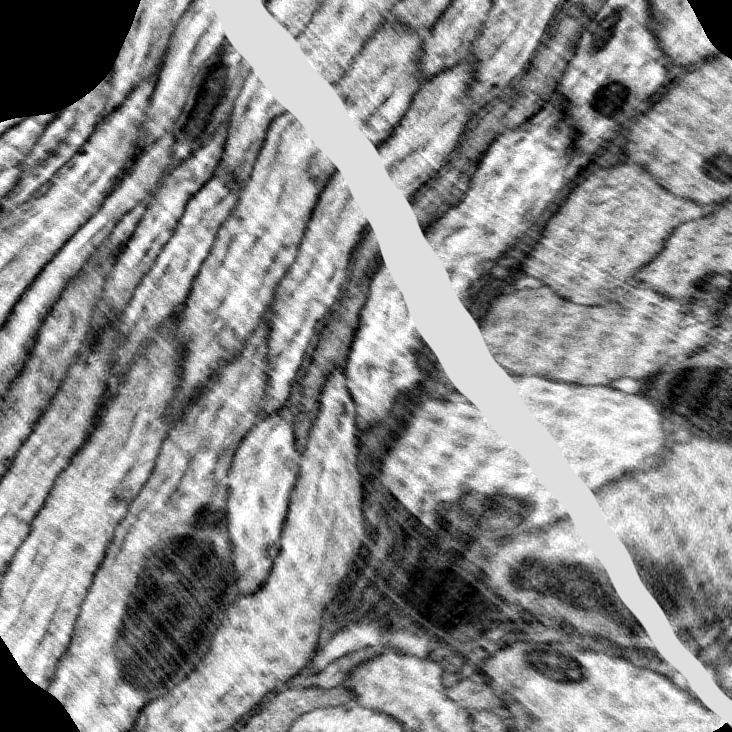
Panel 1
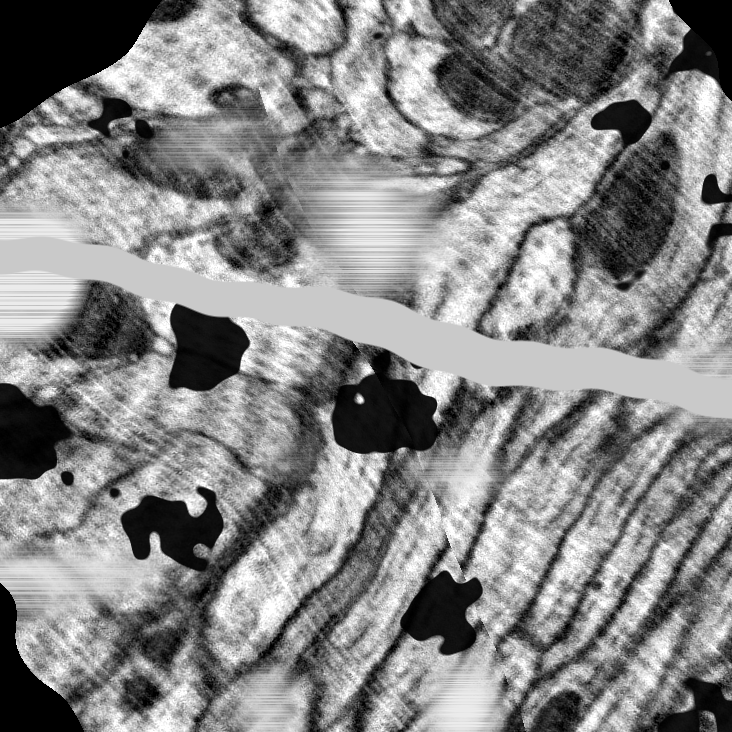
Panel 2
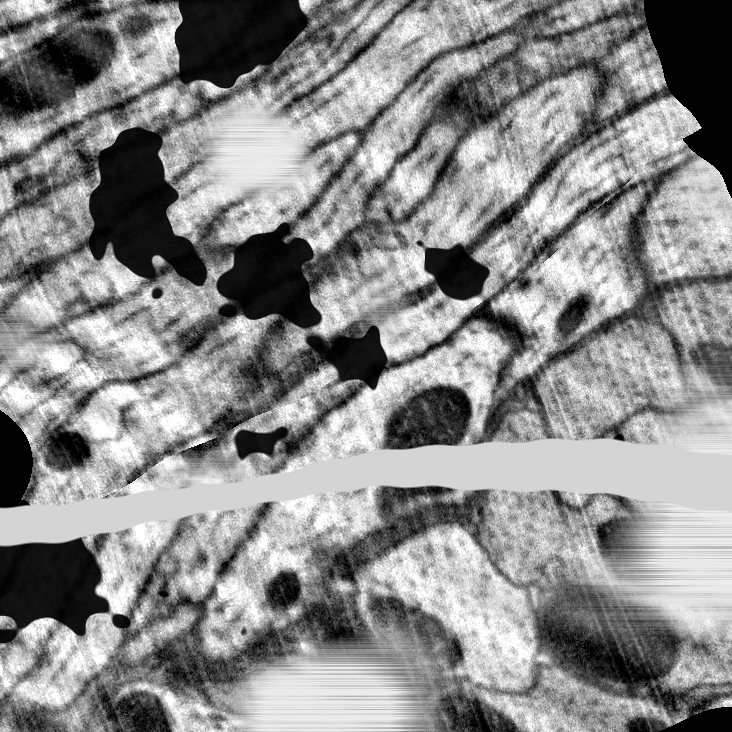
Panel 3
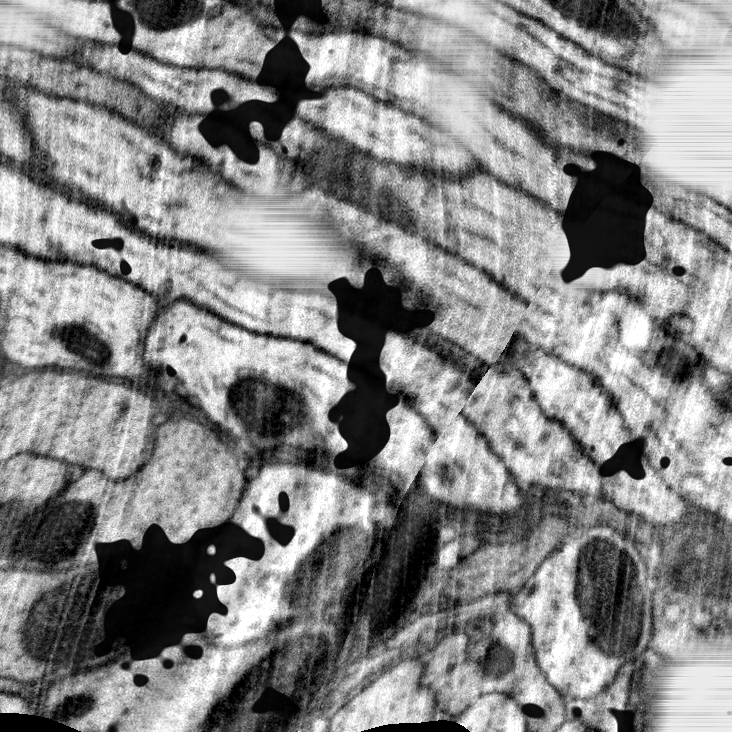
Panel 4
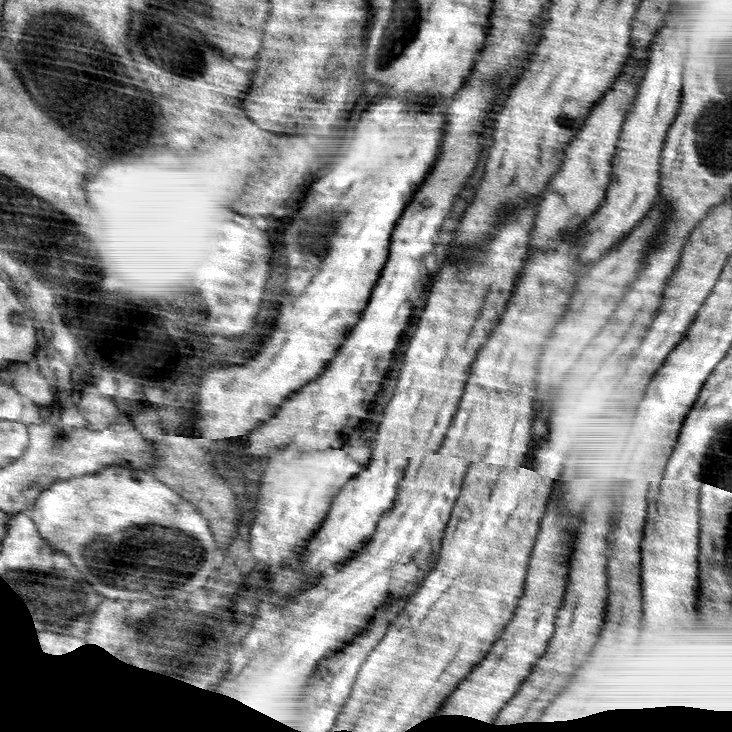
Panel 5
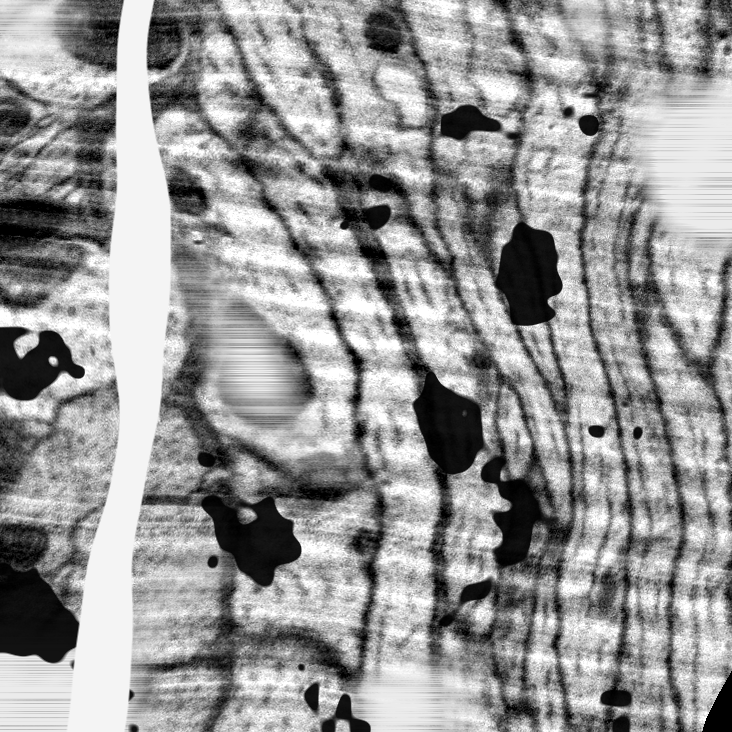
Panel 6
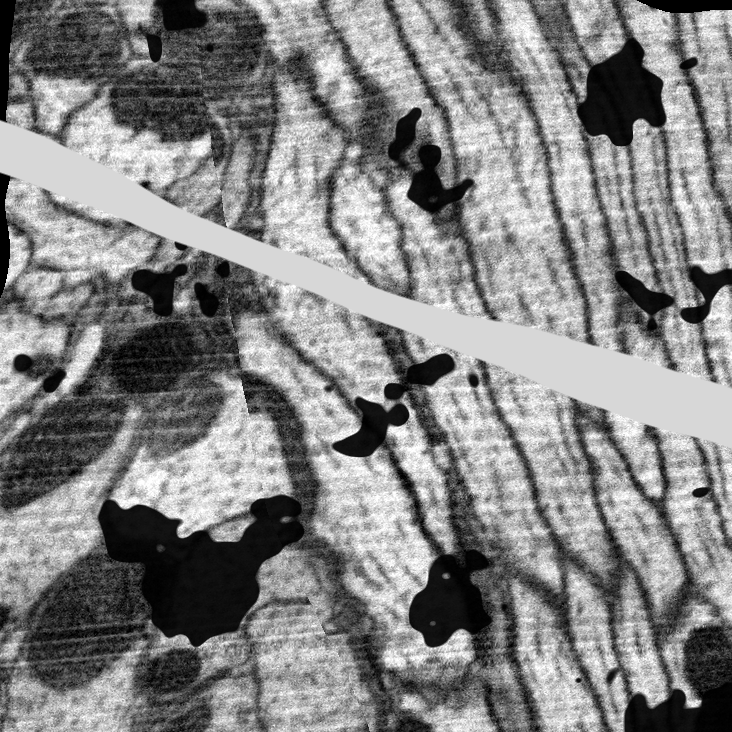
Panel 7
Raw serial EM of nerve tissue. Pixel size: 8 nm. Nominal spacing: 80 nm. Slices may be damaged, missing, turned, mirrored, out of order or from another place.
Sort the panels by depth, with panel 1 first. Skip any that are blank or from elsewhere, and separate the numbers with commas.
1, 2, 7, 5, 4, 3, 6

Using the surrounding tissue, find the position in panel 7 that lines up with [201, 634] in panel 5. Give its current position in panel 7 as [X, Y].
[228, 67]

